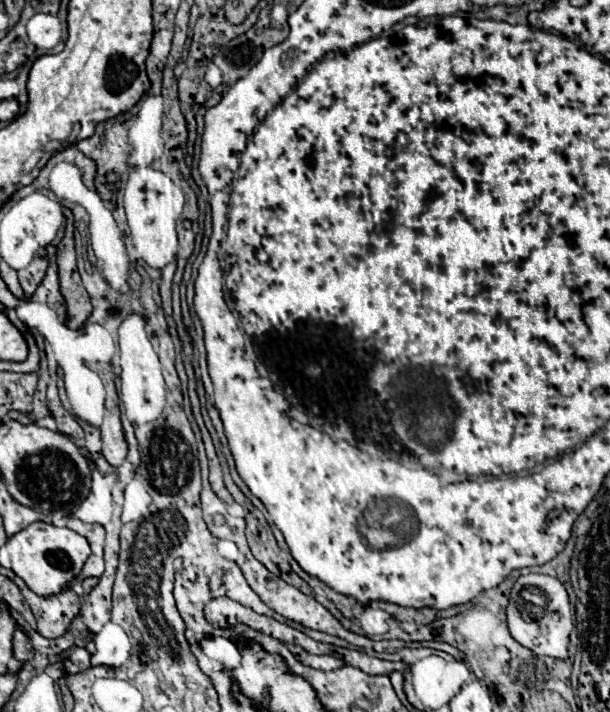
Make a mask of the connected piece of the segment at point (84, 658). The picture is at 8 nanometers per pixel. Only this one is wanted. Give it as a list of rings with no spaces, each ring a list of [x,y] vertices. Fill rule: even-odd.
[[[75,646],[75,648],[71,650],[69,660],[71,660],[73,664],[77,664],[79,670],[87,670],[87,668],[91,666],[91,664],[89,664],[89,652],[87,652],[85,648],[79,648],[79,646]]]

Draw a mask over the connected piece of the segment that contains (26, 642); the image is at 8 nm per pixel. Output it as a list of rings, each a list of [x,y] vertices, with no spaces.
[[[17,628],[15,634],[13,634],[13,656],[19,660],[19,662],[27,662],[31,660],[33,656],[33,646],[31,646],[31,640]]]

